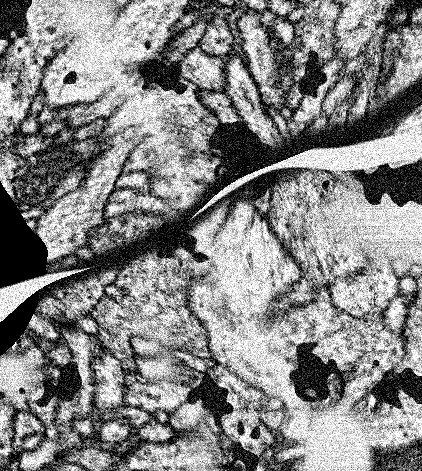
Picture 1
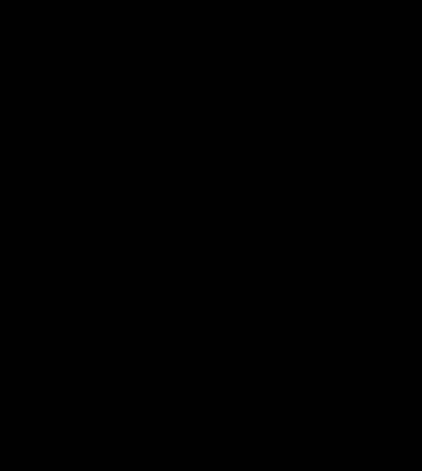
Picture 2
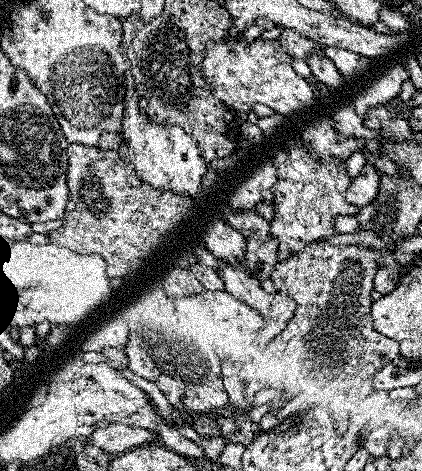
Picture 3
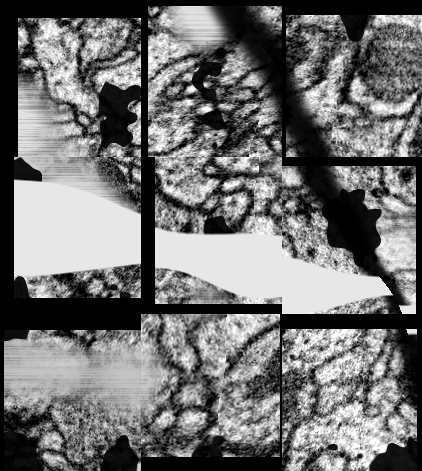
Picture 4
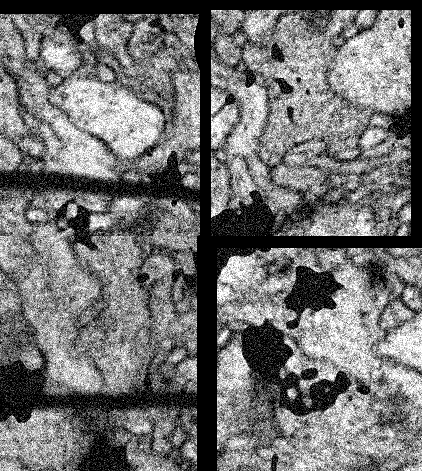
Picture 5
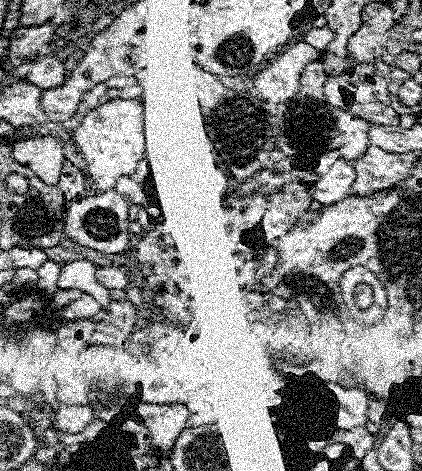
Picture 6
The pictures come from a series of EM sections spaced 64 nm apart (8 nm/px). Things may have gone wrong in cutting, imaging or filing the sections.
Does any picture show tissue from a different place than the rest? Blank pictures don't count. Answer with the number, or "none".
6

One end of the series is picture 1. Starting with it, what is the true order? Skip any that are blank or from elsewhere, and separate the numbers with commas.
1, 5, 4, 3

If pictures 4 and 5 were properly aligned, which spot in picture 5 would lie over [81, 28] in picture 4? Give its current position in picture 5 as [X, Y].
[172, 61]

